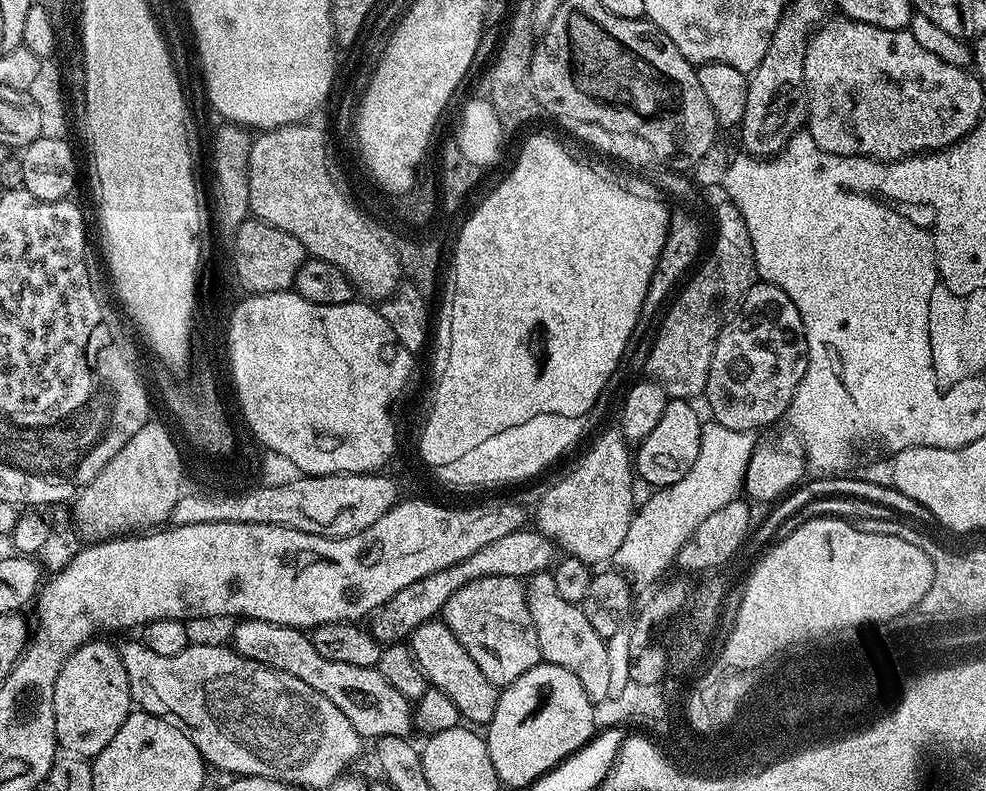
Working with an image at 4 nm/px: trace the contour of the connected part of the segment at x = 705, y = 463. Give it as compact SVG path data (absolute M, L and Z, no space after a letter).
M715 422L702 423L702 446L698 446L698 458L694 466L690 466L690 474L686 474L682 482L655 489L651 493L653 496L633 511L630 530L626 530L622 546L618 546L615 567L626 574L633 589L651 589L664 576L663 572L673 567L676 555L690 534L694 534L714 510L722 510L722 506L741 495L744 476L756 445L753 433L726 430L726 426Z

